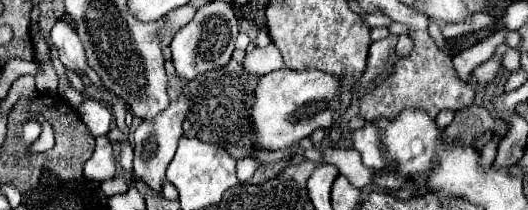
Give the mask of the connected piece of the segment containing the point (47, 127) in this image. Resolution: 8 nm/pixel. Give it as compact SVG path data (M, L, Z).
M35 116L37 118L37 122L41 124L41 136L39 136L39 140L37 142L33 142L31 146L29 146L29 152L47 152L47 150L51 150L53 148L53 144L55 144L55 134L53 134L53 128L51 128L51 124L43 118L43 116Z

